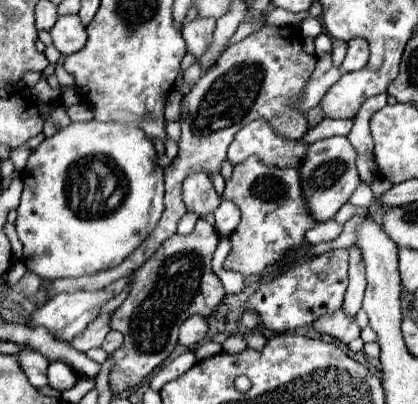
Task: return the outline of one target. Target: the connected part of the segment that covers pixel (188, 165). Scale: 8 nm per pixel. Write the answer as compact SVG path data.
M264 25L262 29L250 33L246 39L230 45L222 57L218 59L218 63L194 85L194 89L182 99L182 115L178 119L180 127L182 127L182 137L178 141L178 155L176 159L170 163L168 169L164 169L164 177L166 177L166 197L164 197L164 215L158 223L158 227L150 233L150 237L128 257L124 259L118 267L114 269L108 269L108 271L102 271L102 273L96 273L92 277L80 277L80 279L56 279L56 281L50 281L46 285L46 297L54 297L58 293L64 293L64 291L80 291L80 289L104 289L106 285L110 285L112 281L120 279L120 277L126 277L130 273L134 273L136 269L142 267L144 261L148 261L148 257L152 257L158 247L162 245L162 241L170 239L174 233L176 233L176 225L180 218L187 213L186 206L182 200L182 185L184 179L188 177L188 173L192 171L198 171L198 169L204 169L206 173L220 173L222 169L222 163L226 161L226 149L228 145L232 143L236 131L240 131L244 127L244 123L250 123L258 117L266 119L272 123L272 129L284 137L284 139L300 139L304 133L306 133L306 125L304 125L304 115L302 113L296 113L294 107L292 107L292 101L298 97L298 93L302 91L302 87L306 85L310 73L313 73L316 66L316 57L314 55L308 55L302 45L300 45L300 31L296 31L294 27L268 27Z

